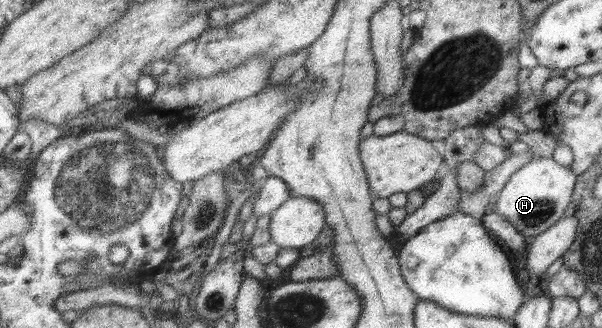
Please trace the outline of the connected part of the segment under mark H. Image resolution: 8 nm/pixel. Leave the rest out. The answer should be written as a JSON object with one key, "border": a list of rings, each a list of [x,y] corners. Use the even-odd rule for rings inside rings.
{"border":[[[552,157],[531,159],[509,176],[497,194],[496,206],[492,210],[505,217],[530,240],[563,216],[571,201],[576,177],[568,167],[561,167]]]}

